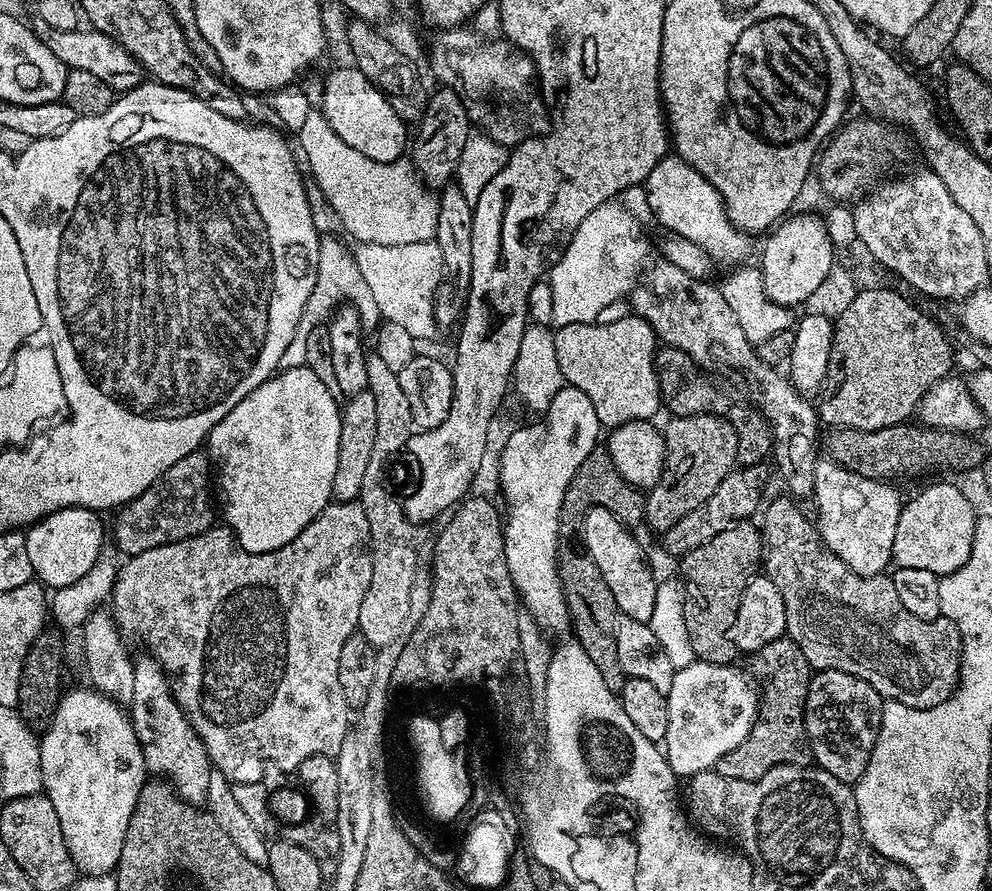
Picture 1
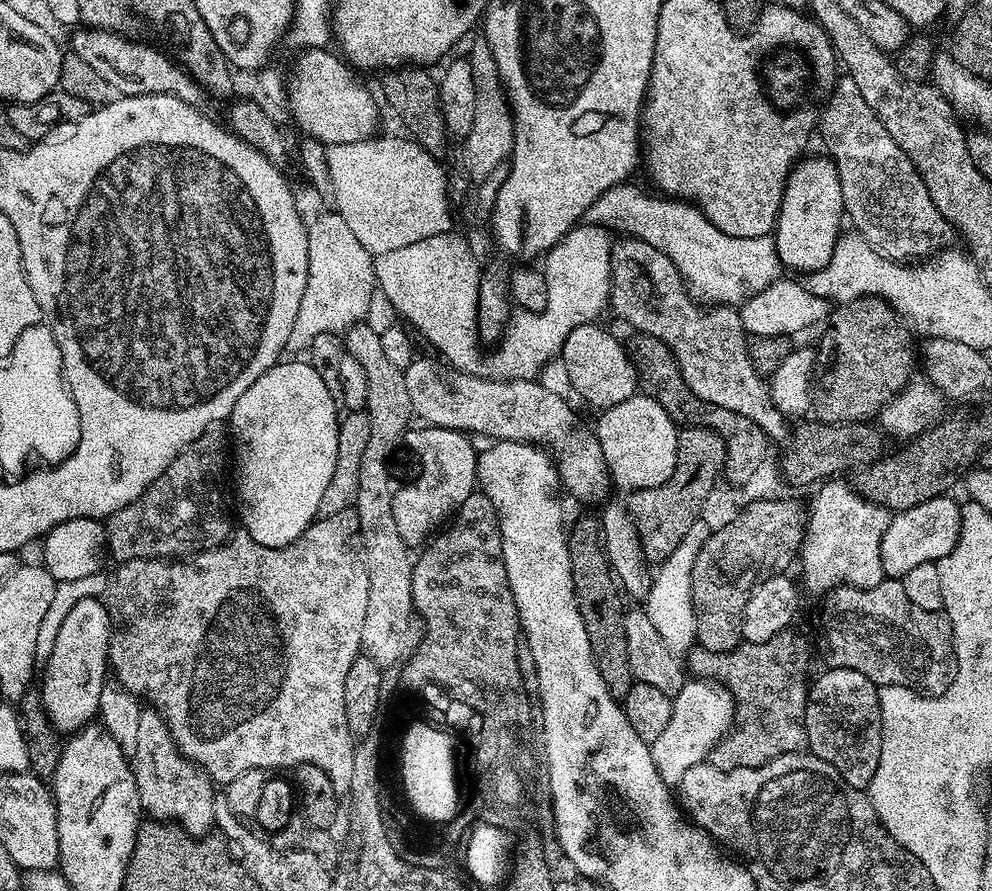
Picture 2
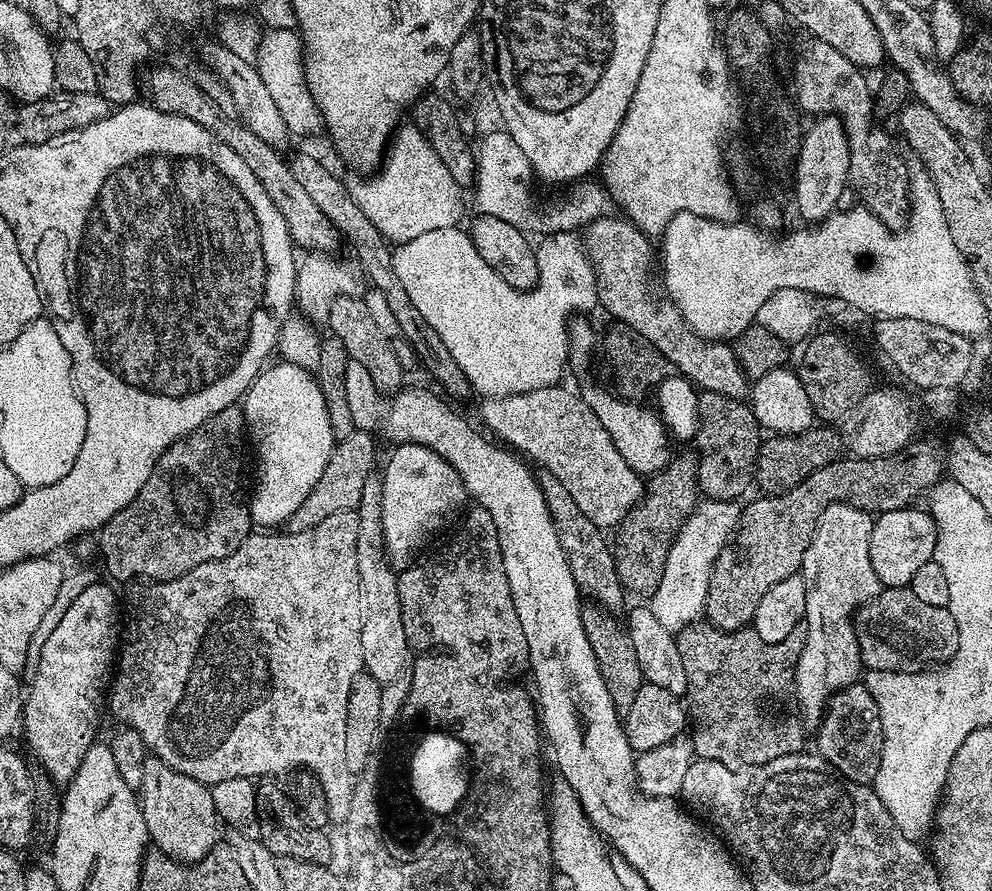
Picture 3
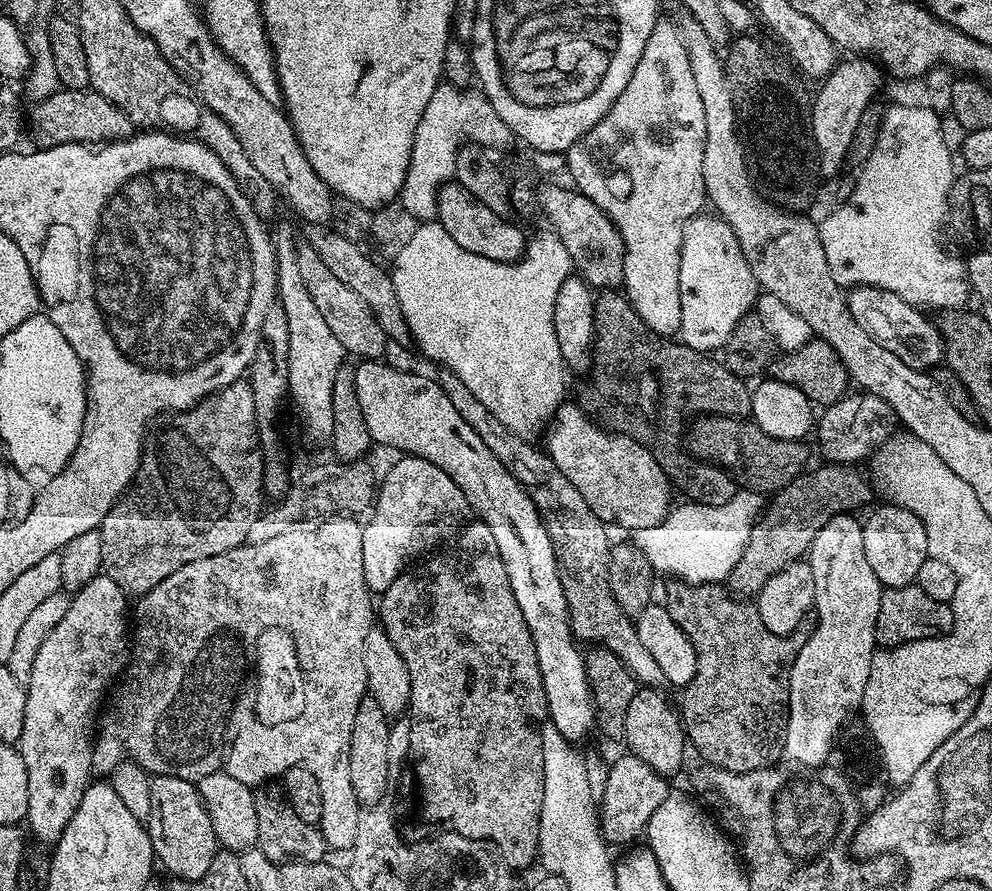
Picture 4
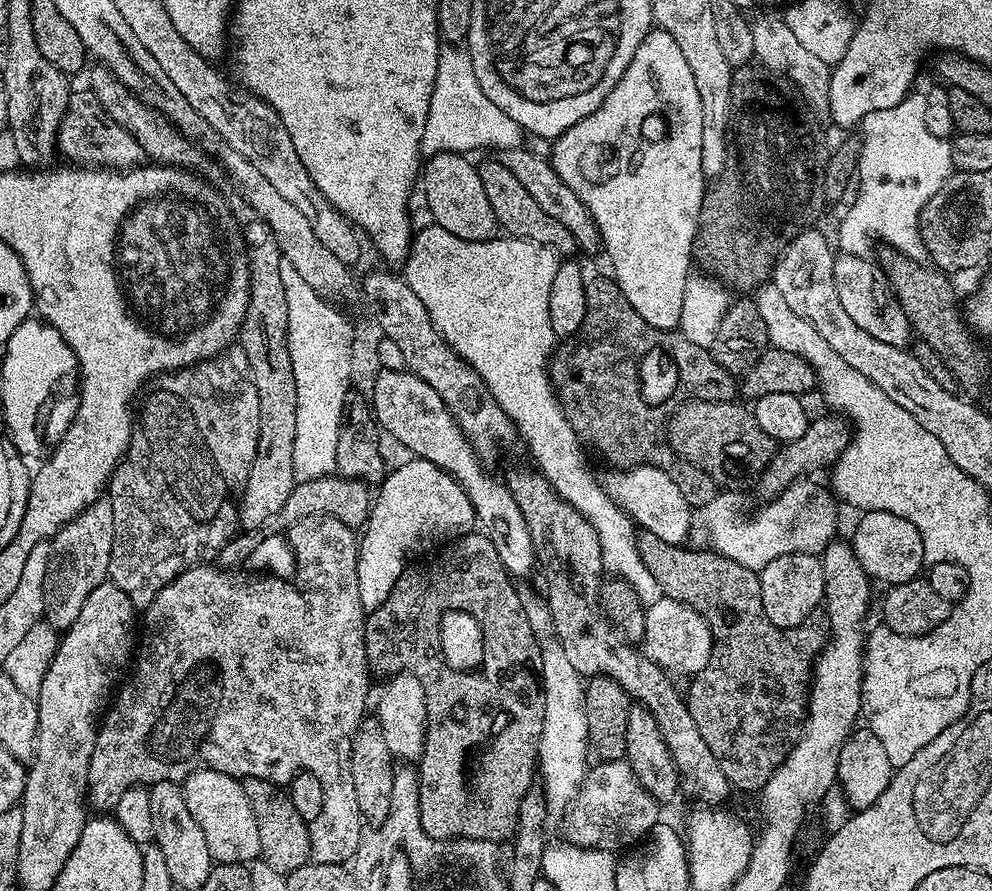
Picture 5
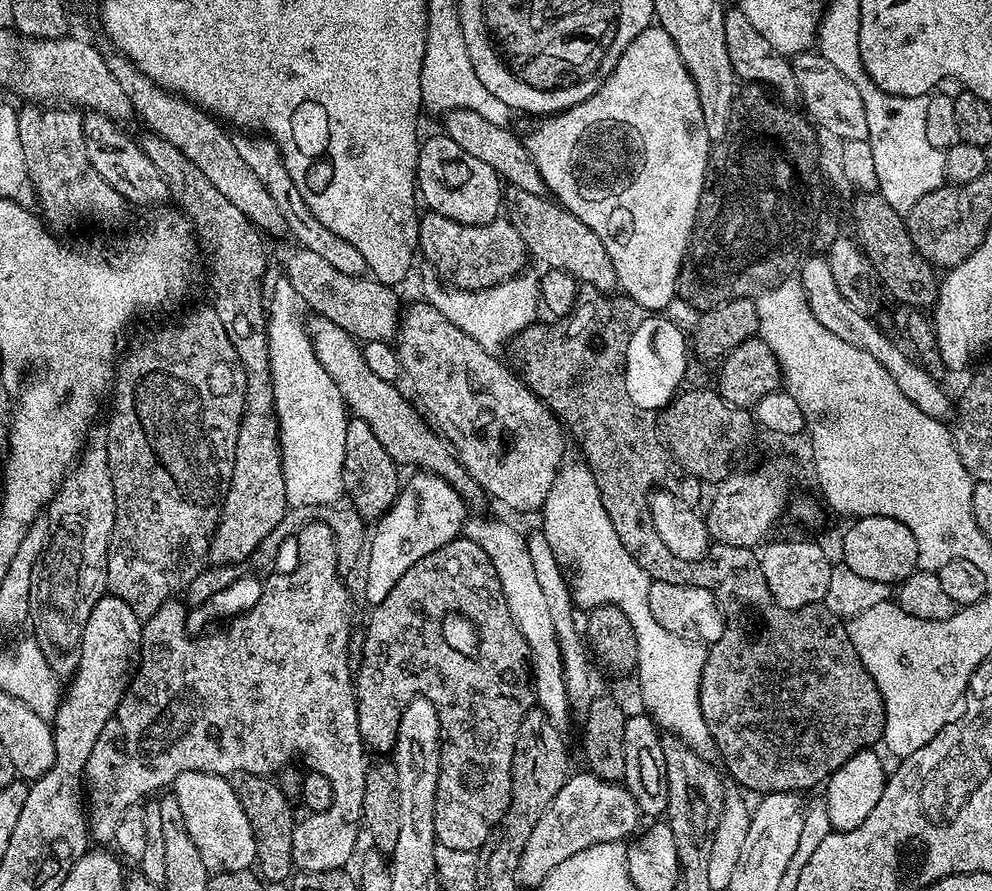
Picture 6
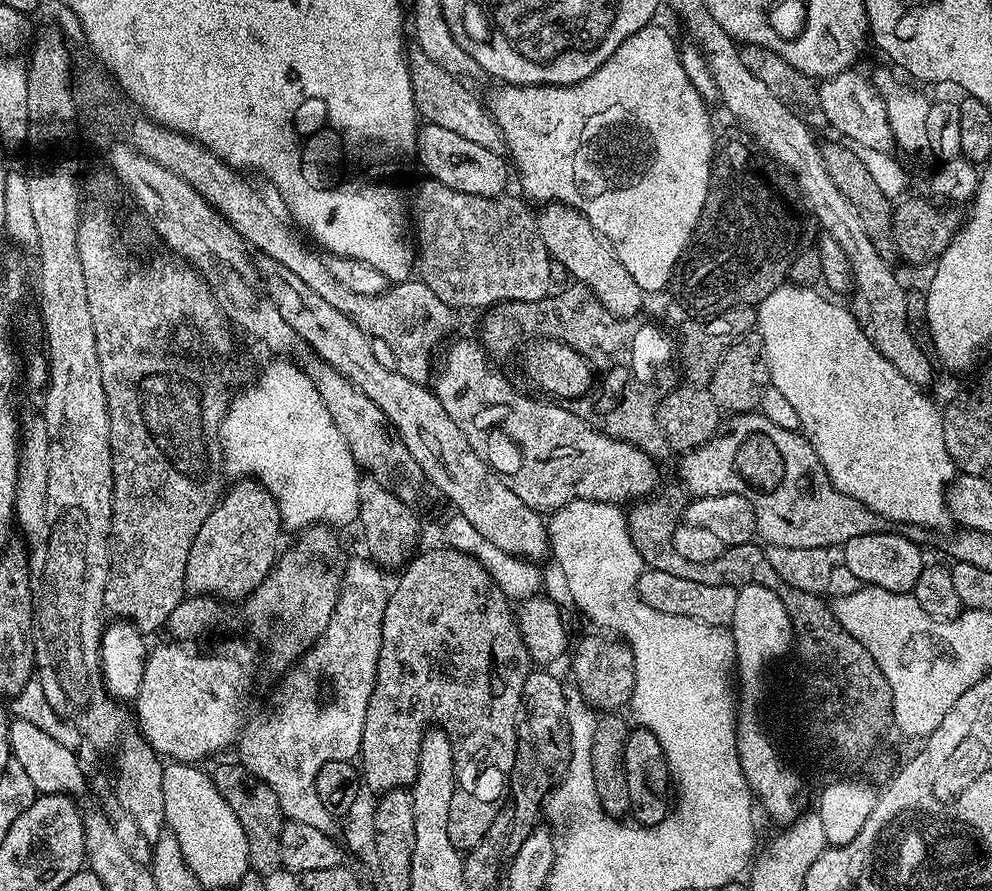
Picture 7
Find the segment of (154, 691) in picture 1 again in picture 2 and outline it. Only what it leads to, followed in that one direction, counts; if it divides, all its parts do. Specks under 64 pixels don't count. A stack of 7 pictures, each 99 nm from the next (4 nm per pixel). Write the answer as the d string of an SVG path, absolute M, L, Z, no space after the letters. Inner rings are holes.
M151 706L141 707L138 714L138 747L130 763L141 809L151 819L177 824L191 836L207 836L213 831L214 802L218 796L214 782L193 760L180 753L164 719Z

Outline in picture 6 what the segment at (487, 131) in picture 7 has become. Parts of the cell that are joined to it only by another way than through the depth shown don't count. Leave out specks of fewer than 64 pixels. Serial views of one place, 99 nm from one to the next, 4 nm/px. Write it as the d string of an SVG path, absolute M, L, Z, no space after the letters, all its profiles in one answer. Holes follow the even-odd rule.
M461 108L447 113L443 120L443 131L448 137L458 142L467 153L474 154L479 160L492 166L502 181L512 188L526 190L526 194L549 195L542 174L538 174L538 166L534 166L534 158L530 158L530 150L526 150L523 139L519 135L516 137L511 127L494 126L494 122L486 122L486 118L481 115Z

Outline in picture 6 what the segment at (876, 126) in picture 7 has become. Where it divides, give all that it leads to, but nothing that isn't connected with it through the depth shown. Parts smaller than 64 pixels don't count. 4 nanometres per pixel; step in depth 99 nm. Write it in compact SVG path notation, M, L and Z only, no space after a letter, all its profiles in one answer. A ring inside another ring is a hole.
M816 50L798 52L791 57L794 78L798 82L800 100L813 125L830 130L840 141L848 139L867 140L868 127L864 117L864 103L860 89L848 79L847 71L834 66Z

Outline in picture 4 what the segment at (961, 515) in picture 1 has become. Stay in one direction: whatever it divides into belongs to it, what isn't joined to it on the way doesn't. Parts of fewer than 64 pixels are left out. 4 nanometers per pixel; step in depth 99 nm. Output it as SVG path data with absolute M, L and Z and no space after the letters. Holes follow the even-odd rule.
M884 502L881 505L881 508L873 507L867 513L869 516L862 520L862 542L866 545L866 558L870 561L870 570L878 574L880 585L884 588L904 588L915 581L922 562L930 558L926 526L922 526L919 518L900 504Z

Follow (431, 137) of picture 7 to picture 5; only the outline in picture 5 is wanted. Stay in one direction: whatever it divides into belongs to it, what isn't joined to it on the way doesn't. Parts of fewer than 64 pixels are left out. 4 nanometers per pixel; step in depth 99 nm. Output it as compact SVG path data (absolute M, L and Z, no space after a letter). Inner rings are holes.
M439 152L438 155L429 157L422 168L420 190L424 192L433 223L463 241L484 241L497 233L499 224L487 201L477 167L467 160L469 159L465 155L454 152Z

